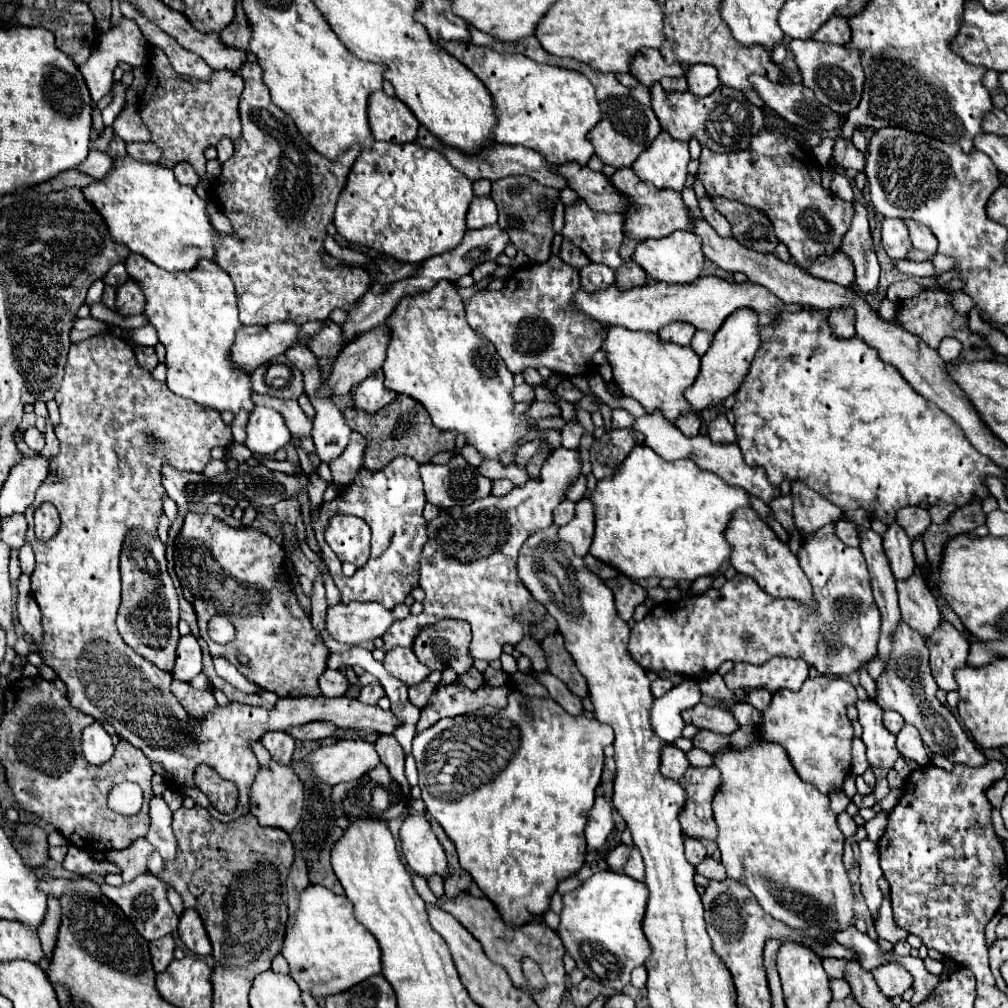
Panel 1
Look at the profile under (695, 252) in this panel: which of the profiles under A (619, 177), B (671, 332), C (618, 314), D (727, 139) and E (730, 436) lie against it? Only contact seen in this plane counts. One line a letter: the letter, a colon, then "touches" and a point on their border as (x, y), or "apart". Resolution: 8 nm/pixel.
A: touches (667, 235)
B: apart
C: touches (681, 285)
D: apart
E: apart

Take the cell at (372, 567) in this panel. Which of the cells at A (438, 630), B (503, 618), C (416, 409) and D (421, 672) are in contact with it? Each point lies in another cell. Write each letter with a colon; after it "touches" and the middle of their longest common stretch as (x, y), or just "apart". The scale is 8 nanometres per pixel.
A: apart
B: touches (421, 552)
C: touches (391, 461)
D: apart

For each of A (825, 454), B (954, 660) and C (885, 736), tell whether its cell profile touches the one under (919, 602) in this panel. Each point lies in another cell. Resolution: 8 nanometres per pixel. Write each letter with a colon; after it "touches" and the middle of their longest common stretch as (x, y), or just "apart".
A: apart
B: touches (935, 629)
C: apart

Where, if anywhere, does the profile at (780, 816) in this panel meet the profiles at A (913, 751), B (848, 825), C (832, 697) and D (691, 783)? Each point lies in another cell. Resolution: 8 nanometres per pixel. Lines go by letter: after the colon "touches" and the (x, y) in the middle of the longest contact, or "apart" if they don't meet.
A: apart
B: touches (839, 827)
C: touches (793, 767)
D: touches (714, 800)

